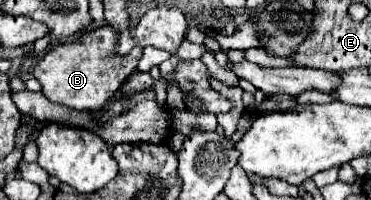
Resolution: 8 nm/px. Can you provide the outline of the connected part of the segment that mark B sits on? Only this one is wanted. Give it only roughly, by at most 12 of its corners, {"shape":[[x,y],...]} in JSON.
{"shape":[[109,26],[53,46],[33,68],[51,102],[101,110],[143,50]]}

